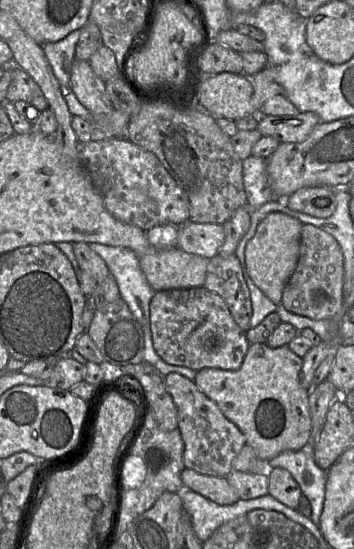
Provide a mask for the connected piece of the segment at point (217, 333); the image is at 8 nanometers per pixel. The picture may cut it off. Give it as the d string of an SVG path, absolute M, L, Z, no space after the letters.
M204 286L155 292L150 301L150 328L154 350L165 362L195 371L203 368L238 370L250 346L245 331L235 322L224 299Z

